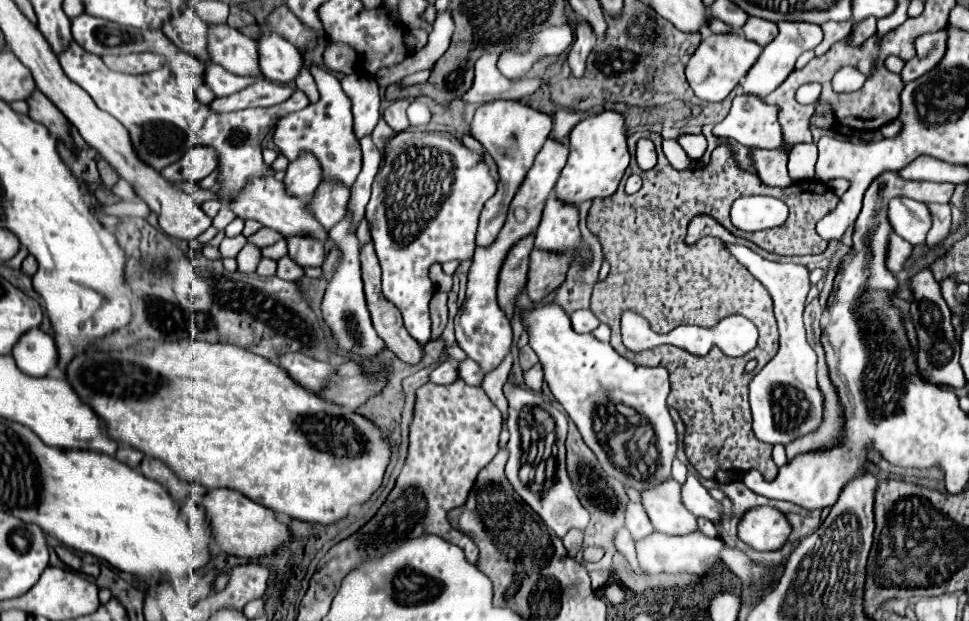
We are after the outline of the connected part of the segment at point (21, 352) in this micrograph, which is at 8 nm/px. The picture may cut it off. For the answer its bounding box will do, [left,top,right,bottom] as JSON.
[12,329,58,377]

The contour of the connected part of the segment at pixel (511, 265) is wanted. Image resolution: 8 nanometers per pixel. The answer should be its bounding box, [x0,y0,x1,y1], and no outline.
[498,235,534,315]

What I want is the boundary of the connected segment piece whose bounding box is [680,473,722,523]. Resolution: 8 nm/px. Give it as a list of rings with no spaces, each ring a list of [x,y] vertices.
[[[692,473],[686,475],[686,483],[682,485],[680,499],[682,499],[682,505],[690,513],[696,513],[698,517],[706,517],[712,523],[720,519],[720,513],[722,513],[720,503],[708,495],[708,491],[702,487],[702,483]]]

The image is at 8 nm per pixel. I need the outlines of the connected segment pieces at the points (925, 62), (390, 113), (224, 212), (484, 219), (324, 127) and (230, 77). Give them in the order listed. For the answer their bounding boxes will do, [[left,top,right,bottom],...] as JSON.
[[900,29,946,83],[384,99,410,131],[212,207,234,231],[472,99,552,247],[272,65,362,189],[204,63,256,97]]

